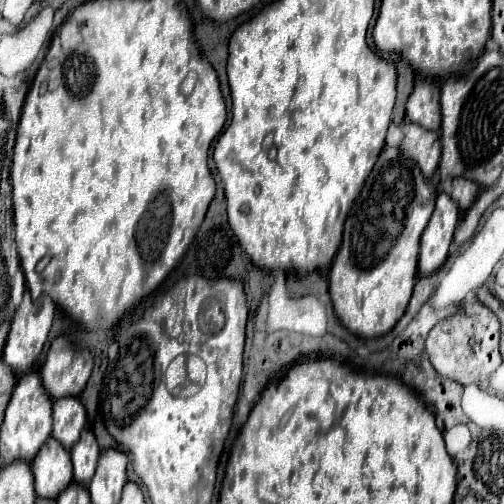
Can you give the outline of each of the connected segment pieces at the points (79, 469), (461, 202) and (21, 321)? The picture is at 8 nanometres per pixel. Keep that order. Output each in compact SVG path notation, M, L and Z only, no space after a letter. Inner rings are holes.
M90 428L82 430L82 436L70 454L72 454L72 464L74 464L74 482L86 488L96 472L96 464L100 458L100 448Z
M454 178L452 180L452 200L458 204L460 212L466 212L472 202L478 198L478 184L474 184L472 180L466 180L466 178Z
M26 292L26 302L22 302L14 316L10 336L4 348L4 362L18 376L30 372L36 358L40 356L52 328L54 310L56 306L52 300L44 298L40 302L34 302L28 300Z

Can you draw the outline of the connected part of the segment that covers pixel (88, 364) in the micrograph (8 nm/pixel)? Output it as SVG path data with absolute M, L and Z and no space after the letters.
M60 336L50 344L46 362L42 364L42 386L52 400L64 396L80 396L92 372L92 354L88 350L76 350Z

